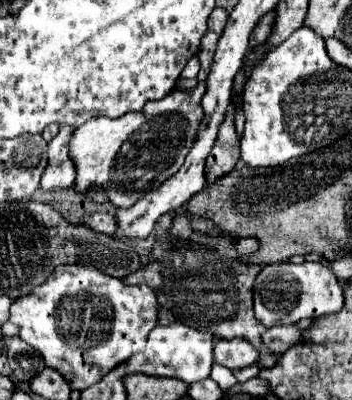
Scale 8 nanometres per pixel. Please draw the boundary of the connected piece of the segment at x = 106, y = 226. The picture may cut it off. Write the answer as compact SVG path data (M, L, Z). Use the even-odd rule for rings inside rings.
M95 212L91 216L85 216L83 222L87 228L95 230L95 232L101 232L101 234L115 234L115 216L109 214L109 212Z

